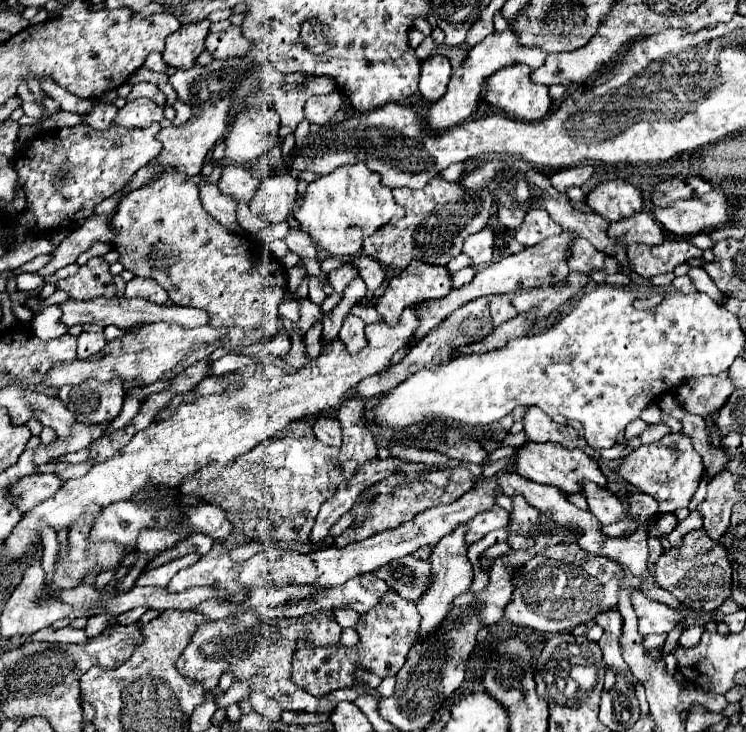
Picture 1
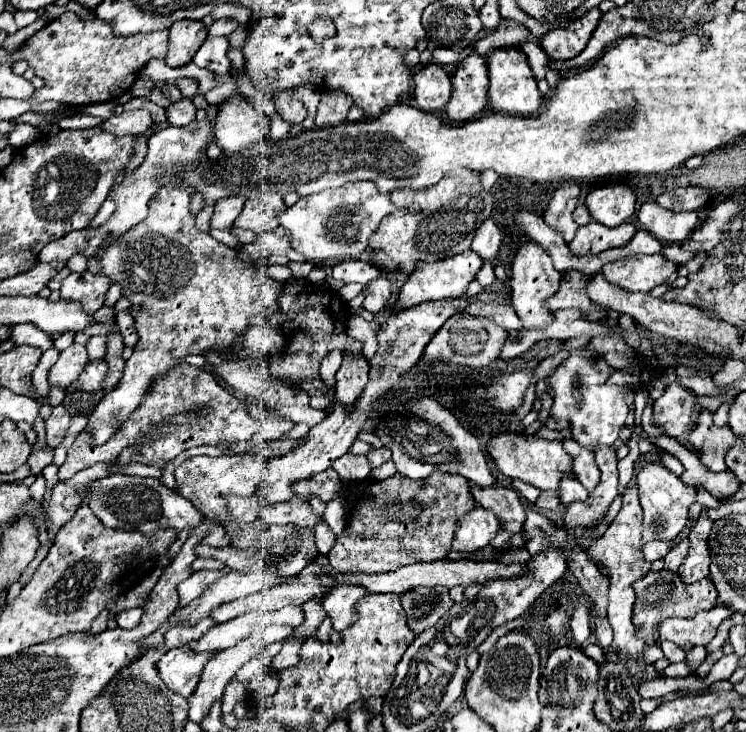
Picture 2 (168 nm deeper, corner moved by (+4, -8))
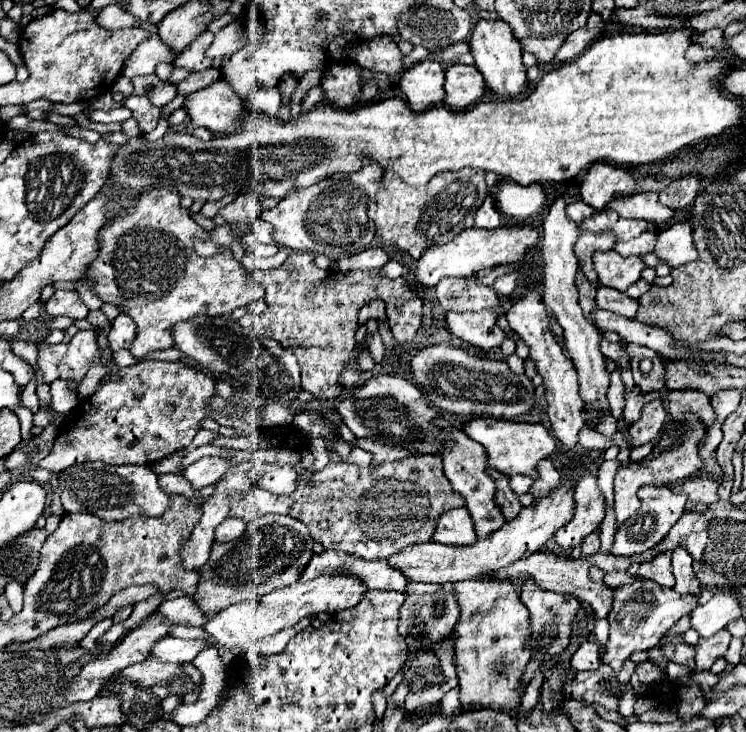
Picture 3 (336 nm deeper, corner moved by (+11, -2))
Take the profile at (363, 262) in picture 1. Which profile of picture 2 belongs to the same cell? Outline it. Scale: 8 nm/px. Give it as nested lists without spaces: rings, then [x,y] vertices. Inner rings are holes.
[[[379,276],[375,280],[371,280],[365,288],[365,302],[363,308],[377,314],[387,306],[387,300],[391,296],[391,284],[385,276]]]

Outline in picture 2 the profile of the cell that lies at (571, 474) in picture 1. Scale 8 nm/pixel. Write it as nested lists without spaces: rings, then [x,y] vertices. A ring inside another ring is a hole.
[[[499,434],[489,442],[489,454],[495,460],[499,472],[507,478],[523,480],[539,490],[559,490],[559,482],[565,474],[573,476],[573,458],[565,452],[559,440],[543,440],[535,436],[519,436],[519,434]]]

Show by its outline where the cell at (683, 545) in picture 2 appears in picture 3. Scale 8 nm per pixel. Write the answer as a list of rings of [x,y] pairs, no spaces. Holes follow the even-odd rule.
[[[656,556],[654,560],[650,562],[644,562],[640,564],[640,570],[638,570],[638,576],[640,578],[646,578],[646,580],[654,580],[656,584],[660,586],[674,586],[676,580],[672,576],[672,566],[670,566],[670,558],[664,556]]]

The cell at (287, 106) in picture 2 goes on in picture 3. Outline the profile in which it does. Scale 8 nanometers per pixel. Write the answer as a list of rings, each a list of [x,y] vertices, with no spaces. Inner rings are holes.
[[[292,74],[282,76],[282,80],[280,80],[280,84],[278,84],[280,94],[282,94],[282,96],[286,96],[286,98],[290,98],[290,96],[292,96],[292,92],[296,90],[296,84],[298,84],[298,78],[296,78],[296,76],[292,76]]]

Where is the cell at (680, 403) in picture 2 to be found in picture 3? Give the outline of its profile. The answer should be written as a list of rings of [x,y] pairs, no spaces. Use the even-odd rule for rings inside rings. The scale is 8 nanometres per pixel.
[[[652,400],[642,408],[642,418],[630,426],[630,448],[636,448],[640,444],[652,442],[660,432],[662,424],[666,422],[668,412],[662,406],[662,400]]]

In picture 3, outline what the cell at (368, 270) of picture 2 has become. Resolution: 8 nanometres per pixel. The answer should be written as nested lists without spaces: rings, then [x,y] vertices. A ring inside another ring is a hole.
[[[374,246],[374,248],[366,248],[362,250],[360,254],[354,254],[354,256],[346,256],[342,260],[338,260],[338,270],[370,270],[370,268],[382,268],[384,264],[388,264],[390,260],[390,254],[380,248],[380,246]]]

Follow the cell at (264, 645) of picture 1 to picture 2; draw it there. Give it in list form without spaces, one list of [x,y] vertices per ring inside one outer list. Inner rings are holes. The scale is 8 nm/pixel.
[[[189,644],[173,648],[159,660],[161,678],[169,686],[169,690],[183,698],[189,698],[199,684],[203,666],[215,654],[217,652],[195,652]]]

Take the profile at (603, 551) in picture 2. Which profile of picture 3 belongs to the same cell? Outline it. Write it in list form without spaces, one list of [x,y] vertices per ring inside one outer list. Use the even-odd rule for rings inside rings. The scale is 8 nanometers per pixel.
[[[688,416],[686,420],[668,420],[664,424],[664,434],[668,434],[672,438],[672,444],[670,448],[666,450],[660,450],[660,452],[652,452],[652,460],[642,460],[642,462],[636,462],[636,464],[628,464],[626,468],[620,468],[616,472],[616,478],[614,478],[614,496],[616,496],[616,504],[614,504],[614,510],[616,510],[616,520],[618,524],[622,524],[624,520],[628,520],[628,516],[632,516],[636,510],[638,510],[638,488],[640,486],[668,486],[672,482],[680,482],[684,478],[690,478],[698,472],[706,472],[710,474],[712,478],[722,478],[722,468],[718,466],[716,462],[716,452],[712,452],[710,458],[700,458],[700,446],[702,446],[702,440],[706,436],[706,426]]]

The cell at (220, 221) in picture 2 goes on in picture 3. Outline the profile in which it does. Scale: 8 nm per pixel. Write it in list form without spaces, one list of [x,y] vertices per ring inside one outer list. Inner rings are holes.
[[[228,194],[228,196],[224,196],[224,198],[220,198],[220,200],[216,200],[216,202],[206,202],[204,206],[202,206],[202,214],[206,216],[206,218],[214,218],[216,214],[218,214],[218,210],[220,208],[224,208],[228,202],[232,202],[234,200],[234,196],[232,194]]]

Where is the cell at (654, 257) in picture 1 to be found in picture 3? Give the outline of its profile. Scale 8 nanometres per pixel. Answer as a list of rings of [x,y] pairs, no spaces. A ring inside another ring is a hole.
[[[614,250],[596,252],[592,258],[594,258],[594,270],[598,274],[600,286],[616,288],[620,292],[626,292],[626,288],[634,284],[640,278],[642,270],[646,268],[638,256],[624,258]]]

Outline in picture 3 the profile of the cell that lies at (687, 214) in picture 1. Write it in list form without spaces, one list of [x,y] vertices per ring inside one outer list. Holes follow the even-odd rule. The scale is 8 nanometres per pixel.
[[[642,192],[642,194],[624,196],[624,198],[614,198],[614,200],[608,202],[608,208],[618,212],[624,218],[652,220],[658,226],[666,224],[674,216],[674,212],[670,208],[664,208],[658,202],[658,194],[656,192]]]

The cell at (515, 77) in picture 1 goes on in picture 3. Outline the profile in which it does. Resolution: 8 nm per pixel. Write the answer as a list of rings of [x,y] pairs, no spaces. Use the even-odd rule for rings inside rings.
[[[478,20],[470,38],[470,52],[476,60],[476,68],[484,74],[484,80],[492,92],[502,98],[518,96],[526,90],[526,66],[522,64],[522,46],[512,36],[512,30],[502,20]]]

